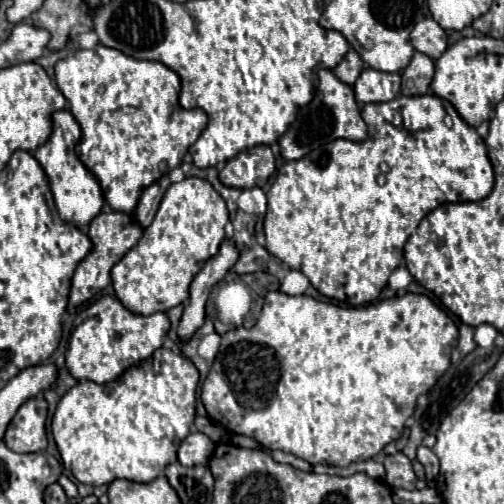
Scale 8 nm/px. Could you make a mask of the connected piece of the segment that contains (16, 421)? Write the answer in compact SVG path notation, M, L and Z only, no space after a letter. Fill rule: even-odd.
M30 397L14 415L6 429L6 445L16 453L44 451L46 441L48 403L44 397Z

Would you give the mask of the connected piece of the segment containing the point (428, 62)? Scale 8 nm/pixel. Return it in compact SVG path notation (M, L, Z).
M414 53L410 65L400 73L402 95L424 95L434 77L434 61L424 53Z

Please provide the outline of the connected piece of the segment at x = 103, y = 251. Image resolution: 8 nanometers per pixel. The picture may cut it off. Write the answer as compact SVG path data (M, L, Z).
M102 211L98 217L92 219L88 235L94 243L92 251L80 261L80 265L76 267L76 273L72 277L72 289L70 289L70 311L76 311L80 305L92 301L108 283L110 283L110 269L138 243L138 239L142 237L144 229L138 225L138 221L126 213L126 221L124 221L124 213L118 211Z

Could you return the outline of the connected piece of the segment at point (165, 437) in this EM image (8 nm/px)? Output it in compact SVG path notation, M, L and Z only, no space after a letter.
M160 347L140 365L128 367L118 379L98 385L94 381L76 383L58 403L52 419L52 435L58 445L62 465L72 477L86 485L108 485L114 479L150 483L164 473L166 465L176 461L180 441L190 433L196 417L198 369L182 353Z

